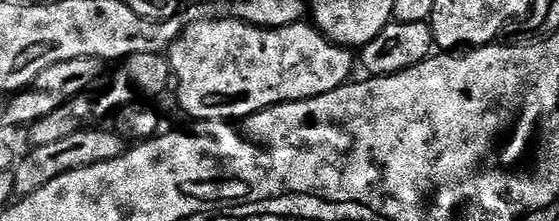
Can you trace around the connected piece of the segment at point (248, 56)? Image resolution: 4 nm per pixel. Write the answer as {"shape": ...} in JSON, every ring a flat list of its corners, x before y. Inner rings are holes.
{"shape":[[226,17,218,22,199,22,187,26,170,47,170,63,176,98,181,108,190,117,196,118,192,120,226,122,250,118,284,102,301,102,334,92,353,77,352,54,349,47,339,46,328,35,321,34,315,25,304,20,286,28,263,30]]}

